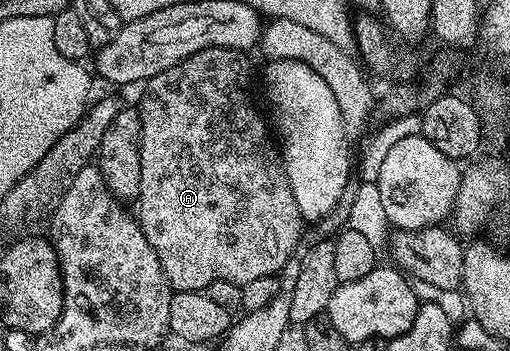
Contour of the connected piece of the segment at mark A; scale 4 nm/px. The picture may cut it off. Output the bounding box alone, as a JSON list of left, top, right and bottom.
[135,47,303,291]

